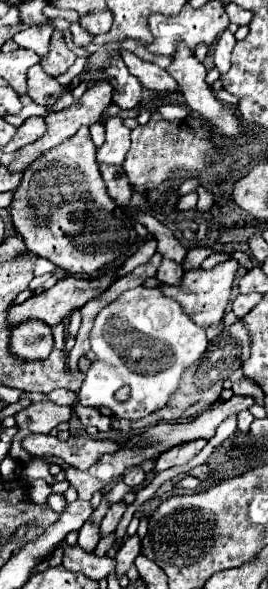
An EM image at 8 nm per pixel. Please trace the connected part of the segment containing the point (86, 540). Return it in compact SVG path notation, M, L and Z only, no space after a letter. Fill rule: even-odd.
M109 492L103 494L101 504L99 504L97 510L93 512L93 518L89 518L89 522L85 522L85 526L79 530L79 546L81 546L83 550L95 548L97 542L99 542L99 538L101 538L99 526L101 526L103 516L105 516L107 510L109 510L109 500L107 500L107 498L109 498Z

